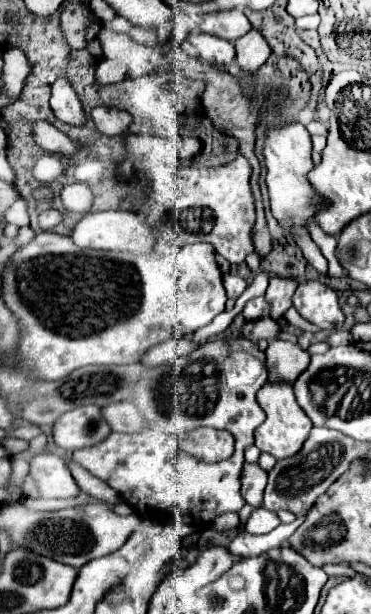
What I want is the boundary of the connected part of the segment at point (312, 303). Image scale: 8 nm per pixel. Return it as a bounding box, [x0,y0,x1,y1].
[292,280,344,330]

